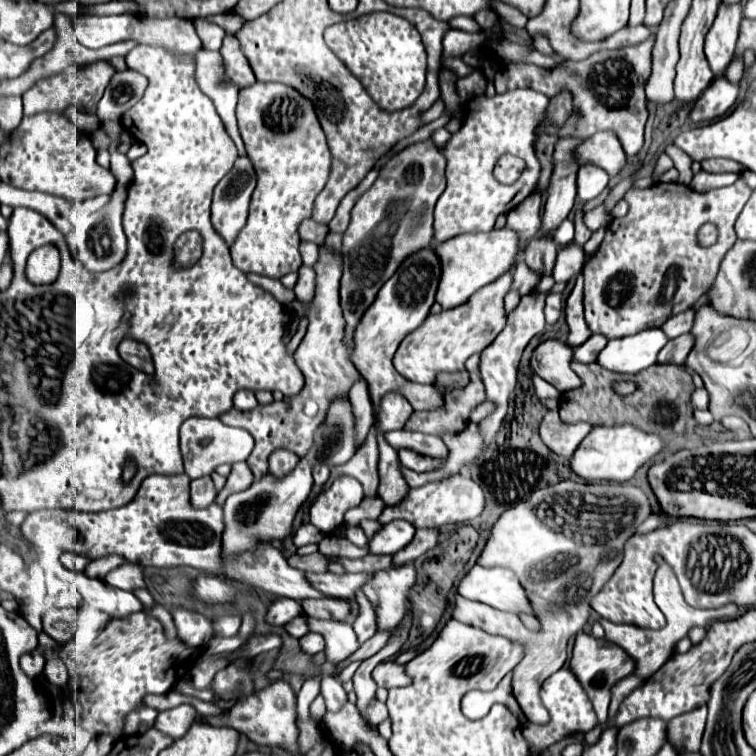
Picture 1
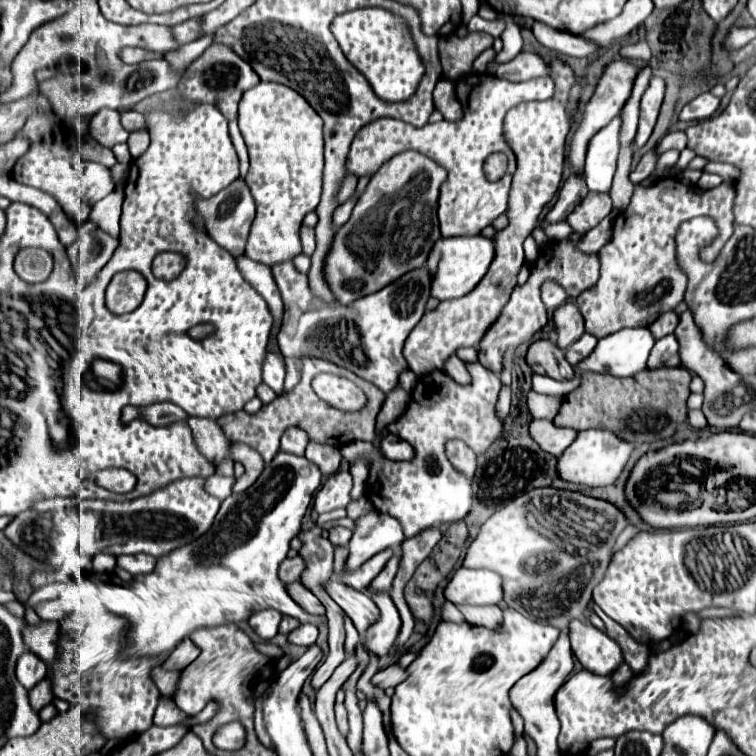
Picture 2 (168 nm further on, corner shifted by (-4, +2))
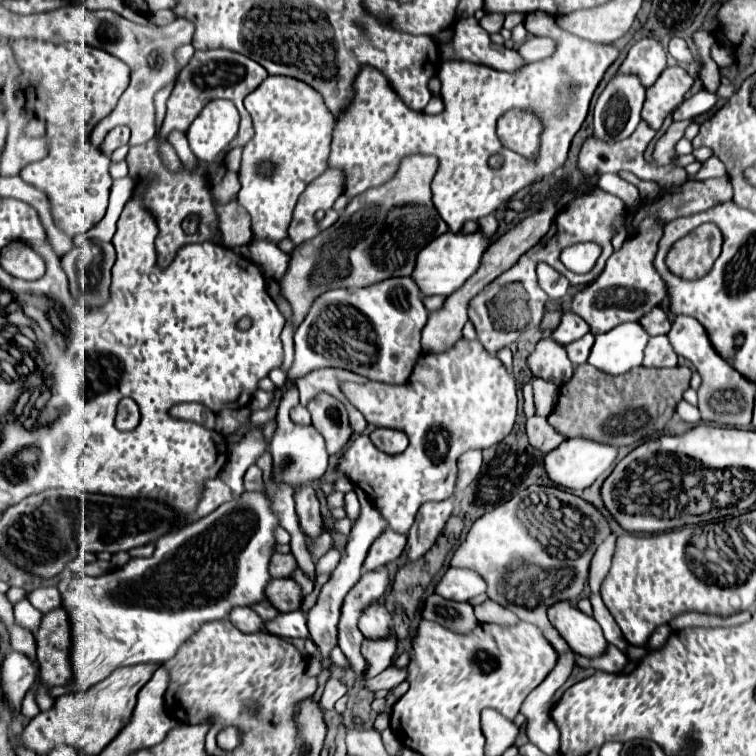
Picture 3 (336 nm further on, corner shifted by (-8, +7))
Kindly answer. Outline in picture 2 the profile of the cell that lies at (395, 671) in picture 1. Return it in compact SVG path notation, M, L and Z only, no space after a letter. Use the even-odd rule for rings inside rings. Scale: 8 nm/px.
M389 665L389 667L381 669L381 671L377 671L377 673L373 675L371 683L377 685L377 687L387 689L387 687L397 687L397 685L399 685L401 681L405 681L405 679L407 679L407 671L405 671L405 669L401 669L399 665Z

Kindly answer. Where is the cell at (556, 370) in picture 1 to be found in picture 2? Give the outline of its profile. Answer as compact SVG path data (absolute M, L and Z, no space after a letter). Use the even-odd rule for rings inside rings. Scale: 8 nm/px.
M533 341L527 351L527 363L537 375L563 381L573 377L573 367L565 359L565 351L551 341Z

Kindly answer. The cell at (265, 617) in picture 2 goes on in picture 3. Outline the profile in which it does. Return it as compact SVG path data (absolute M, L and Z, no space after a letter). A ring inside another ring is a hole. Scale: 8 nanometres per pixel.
M235 608L235 610L231 610L229 620L243 632L259 632L265 626L265 620L251 608Z

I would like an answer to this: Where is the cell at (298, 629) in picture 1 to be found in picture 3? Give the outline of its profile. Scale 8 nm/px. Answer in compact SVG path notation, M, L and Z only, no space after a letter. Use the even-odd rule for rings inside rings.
M265 600L265 602L259 602L259 604L251 606L251 608L253 608L263 620L267 620L267 622L269 622L269 620L275 620L275 616L281 614L281 612L277 612L277 610L271 606L271 602L267 602L267 600Z

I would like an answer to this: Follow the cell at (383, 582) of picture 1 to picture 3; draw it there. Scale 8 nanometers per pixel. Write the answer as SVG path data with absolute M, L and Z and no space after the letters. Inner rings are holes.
M391 632L387 638L379 640L363 640L361 652L367 660L367 672L365 678L373 678L379 672L383 672L387 666L391 666L397 650L397 636Z

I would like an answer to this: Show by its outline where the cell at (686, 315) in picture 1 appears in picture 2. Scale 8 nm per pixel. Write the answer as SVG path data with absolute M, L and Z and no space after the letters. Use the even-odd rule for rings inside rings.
M667 311L667 313L663 313L655 323L647 325L647 329L655 335L655 339L661 339L661 337L673 333L677 323L679 323L679 317L677 317L673 311Z

